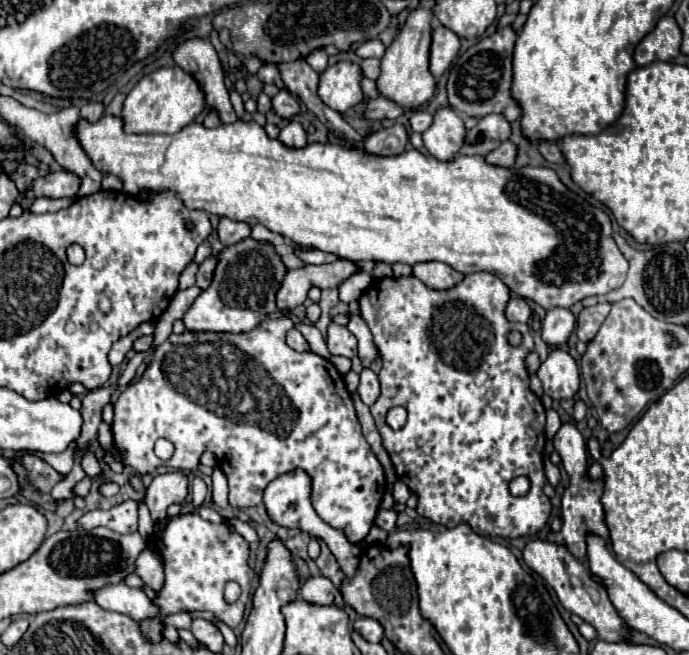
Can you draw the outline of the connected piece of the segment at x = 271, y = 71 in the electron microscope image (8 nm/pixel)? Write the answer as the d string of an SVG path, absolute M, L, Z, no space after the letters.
M263 63L259 71L257 72L259 80L264 84L275 84L279 89L285 89L286 87L278 73L278 67L276 64Z

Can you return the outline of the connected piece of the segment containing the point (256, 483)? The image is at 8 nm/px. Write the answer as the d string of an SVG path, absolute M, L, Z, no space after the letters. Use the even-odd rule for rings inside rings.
M280 317L280 319L266 319L262 321L254 331L250 333L210 333L210 331L184 331L180 335L170 335L170 339L166 339L156 351L154 351L154 359L152 363L146 367L144 375L140 377L138 383L130 383L118 397L116 405L114 405L114 421L112 421L112 437L114 437L114 445L116 449L120 451L122 455L122 463L126 467L130 467L136 475L148 475L152 473L156 467L172 467L172 469L180 469L180 471L192 471L198 467L198 459L202 455L202 451L212 451L216 455L216 463L218 467L224 471L226 479L228 479L228 487L230 487L230 505L232 507L252 507L252 505L258 505L262 503L262 491L264 487L280 477L282 473L288 473L288 471L294 471L294 469L302 469L310 475L312 479L312 505L314 505L314 511L318 513L318 517L342 531L350 543L360 543L366 539L372 523L374 523L374 517L378 513L378 507L380 507L380 501L382 501L382 495L386 491L386 479L384 479L384 471L382 471L382 465L380 461L376 459L376 455L372 453L370 445L366 443L364 435L362 435L362 429L360 429L360 423L356 419L356 411L354 411L354 405L352 405L352 399L350 399L350 393L346 389L346 383L344 383L344 377L336 371L336 367L332 367L330 361L326 361L324 357L316 355L316 353L298 353L294 349L290 349L286 345L286 333L290 331L290 327L294 327L294 323L290 321L290 317ZM158 437L166 437L168 441L174 443L176 451L172 455L172 459L168 461L162 461L154 455L154 443Z

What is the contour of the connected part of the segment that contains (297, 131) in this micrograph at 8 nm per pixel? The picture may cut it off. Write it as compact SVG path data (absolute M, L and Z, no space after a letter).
M290 121L286 127L282 127L278 139L288 147L304 147L306 145L306 131L298 121Z

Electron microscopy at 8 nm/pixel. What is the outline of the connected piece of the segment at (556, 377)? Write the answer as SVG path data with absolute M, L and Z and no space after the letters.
M552 349L538 369L544 393L552 399L570 399L580 385L580 371L574 357L564 349Z

